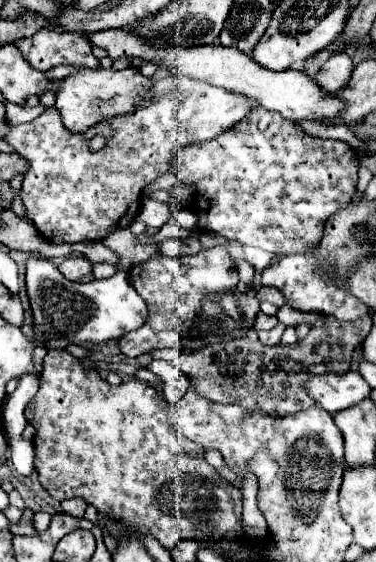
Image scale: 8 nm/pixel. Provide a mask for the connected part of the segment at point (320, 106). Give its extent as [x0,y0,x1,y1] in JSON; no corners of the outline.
[87,28,343,120]

